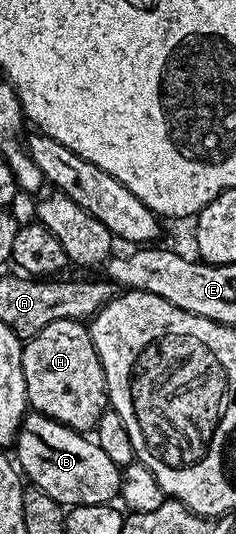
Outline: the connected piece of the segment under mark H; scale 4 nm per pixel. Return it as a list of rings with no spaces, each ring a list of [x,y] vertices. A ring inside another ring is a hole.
[[[57,320],[26,339],[23,371],[27,405],[34,413],[44,414],[69,428],[91,432],[108,409],[107,381],[95,351],[90,329],[83,322]]]

